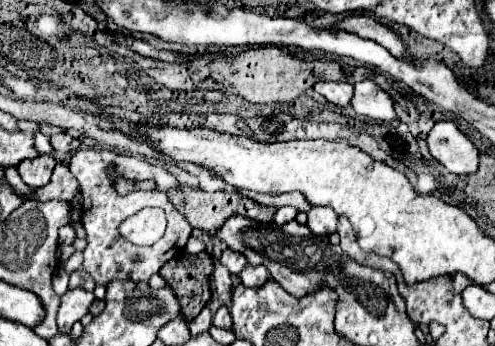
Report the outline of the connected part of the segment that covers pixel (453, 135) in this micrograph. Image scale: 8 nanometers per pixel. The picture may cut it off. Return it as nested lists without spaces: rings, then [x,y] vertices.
[[[436,122],[426,142],[430,154],[452,174],[474,174],[478,170],[478,150],[454,122]]]

